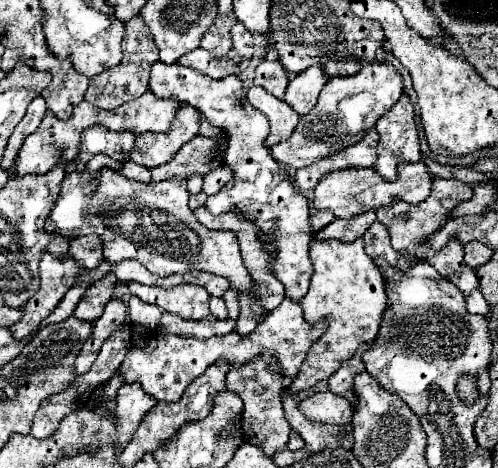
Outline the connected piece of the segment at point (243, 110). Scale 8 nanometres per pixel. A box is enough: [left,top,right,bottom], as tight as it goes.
[150,62,312,300]

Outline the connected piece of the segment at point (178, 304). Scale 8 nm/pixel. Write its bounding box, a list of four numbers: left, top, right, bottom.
[128,282,208,320]

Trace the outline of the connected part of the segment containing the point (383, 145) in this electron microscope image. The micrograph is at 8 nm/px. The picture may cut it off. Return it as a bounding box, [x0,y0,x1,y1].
[374,94,420,180]

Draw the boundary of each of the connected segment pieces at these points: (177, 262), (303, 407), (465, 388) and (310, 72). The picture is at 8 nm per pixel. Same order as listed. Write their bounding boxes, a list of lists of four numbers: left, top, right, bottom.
[[46,168,254,292],[298,390,354,424],[458,376,476,404],[284,64,330,114]]

